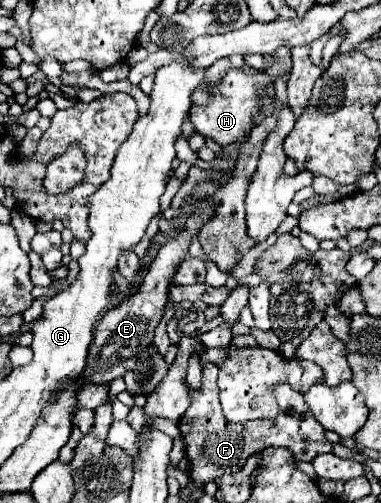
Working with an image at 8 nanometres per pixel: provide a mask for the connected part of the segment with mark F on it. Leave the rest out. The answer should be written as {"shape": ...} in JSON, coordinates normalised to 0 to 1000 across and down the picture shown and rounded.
{"shape":[[[572,726],[535,730],[530,773],[499,785],[504,805],[472,833],[472,861],[488,877],[488,909],[504,920],[499,952],[546,960],[588,940],[619,940],[635,932],[635,924],[661,901],[682,901],[698,889],[751,889],[772,901],[782,917],[814,917],[829,905],[871,901],[871,881],[856,877],[850,851],[798,801],[793,781],[772,777],[756,761],[724,761],[714,769],[714,781],[735,805],[735,821],[719,833],[672,833],[646,841],[593,837],[572,797],[572,738]]]}

